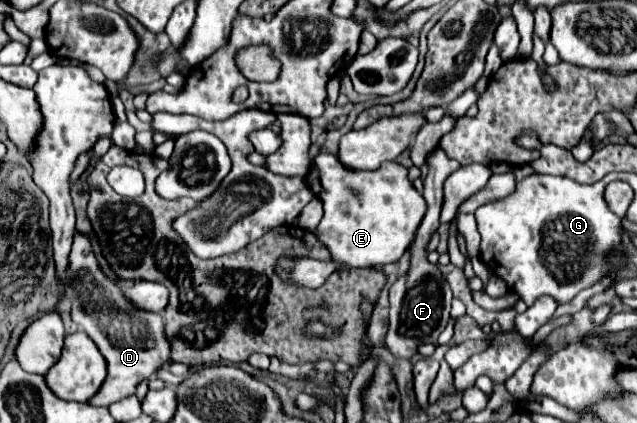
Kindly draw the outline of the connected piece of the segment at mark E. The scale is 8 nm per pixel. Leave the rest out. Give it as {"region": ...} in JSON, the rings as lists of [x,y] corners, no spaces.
{"region":[[[320,152],[314,158],[310,172],[306,174],[306,184],[310,184],[314,196],[320,198],[324,206],[324,216],[314,234],[330,252],[332,272],[398,262],[400,256],[412,244],[418,224],[422,222],[422,216],[426,212],[426,202],[410,184],[408,170],[398,162],[386,162],[378,170],[362,172],[362,170],[350,170],[344,167],[336,158],[336,154]]]}

